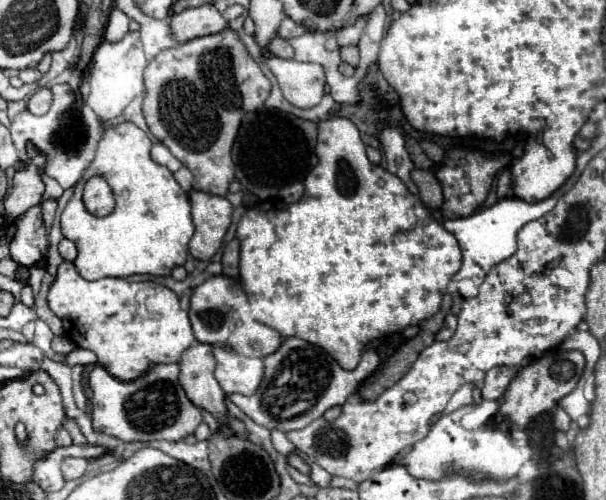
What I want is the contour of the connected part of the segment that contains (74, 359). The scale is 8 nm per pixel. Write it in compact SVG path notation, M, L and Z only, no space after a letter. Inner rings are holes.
M75 348L71 354L67 354L67 358L65 358L65 364L69 364L69 366L77 366L77 364L81 364L81 366L87 366L87 364L95 364L97 362L97 358L95 358L95 354L91 352L91 350L83 350L83 348Z

